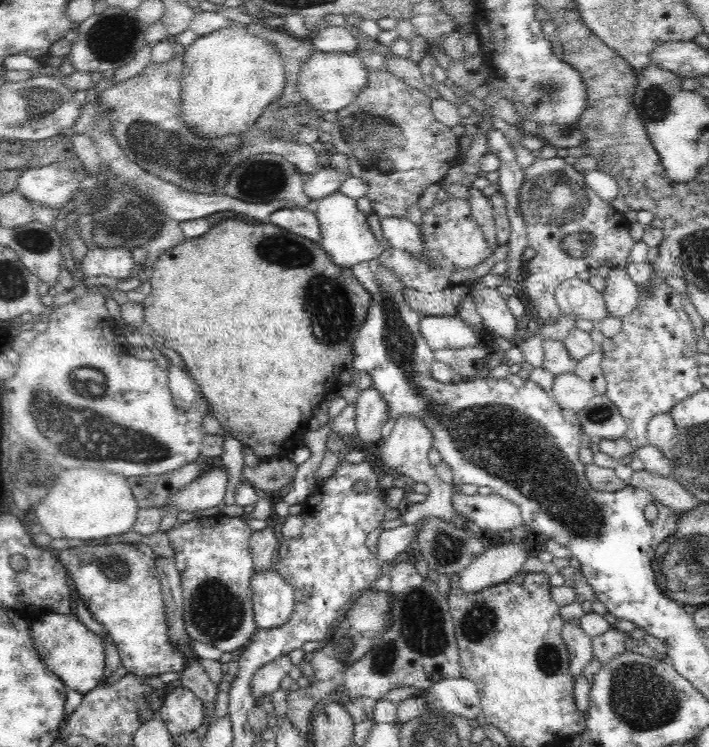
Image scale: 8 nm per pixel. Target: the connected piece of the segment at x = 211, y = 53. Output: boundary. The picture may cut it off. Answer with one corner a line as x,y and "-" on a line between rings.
234,22
233,27
226,27
225,29
220,29
219,31
214,31
204,35
203,37
198,37
190,46
187,46
185,53
183,54
183,72
182,80
180,80
180,108
179,108
179,118
186,126
187,130
196,130
198,134
202,134
202,138
210,138
210,140
225,138
226,135
240,135
244,134
246,131
251,129
251,126
257,122
258,117
262,114
263,110
274,100
278,100
280,94
285,84
285,72
282,62
282,54
280,48
274,46
272,41
266,41
266,39
254,35
248,31
248,25
242,25

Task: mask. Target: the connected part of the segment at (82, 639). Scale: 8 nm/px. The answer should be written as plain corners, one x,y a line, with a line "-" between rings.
40,613
29,621
31,642
44,663
60,677
67,691
74,690
83,696
104,682
105,656
101,638
74,614

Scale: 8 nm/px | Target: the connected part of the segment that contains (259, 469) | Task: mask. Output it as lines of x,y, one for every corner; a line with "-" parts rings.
268,457
261,459
254,467
244,465
241,476
249,485
271,494
290,489
297,468
298,464
287,457
278,459

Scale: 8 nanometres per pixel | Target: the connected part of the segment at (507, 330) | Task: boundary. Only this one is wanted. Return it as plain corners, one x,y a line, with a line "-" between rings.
479,279
478,282
474,282
469,295
476,305
477,314
482,316
486,331
497,333
500,337
514,342
515,345
522,340
520,334
523,331
517,328
516,318
497,289
488,288

